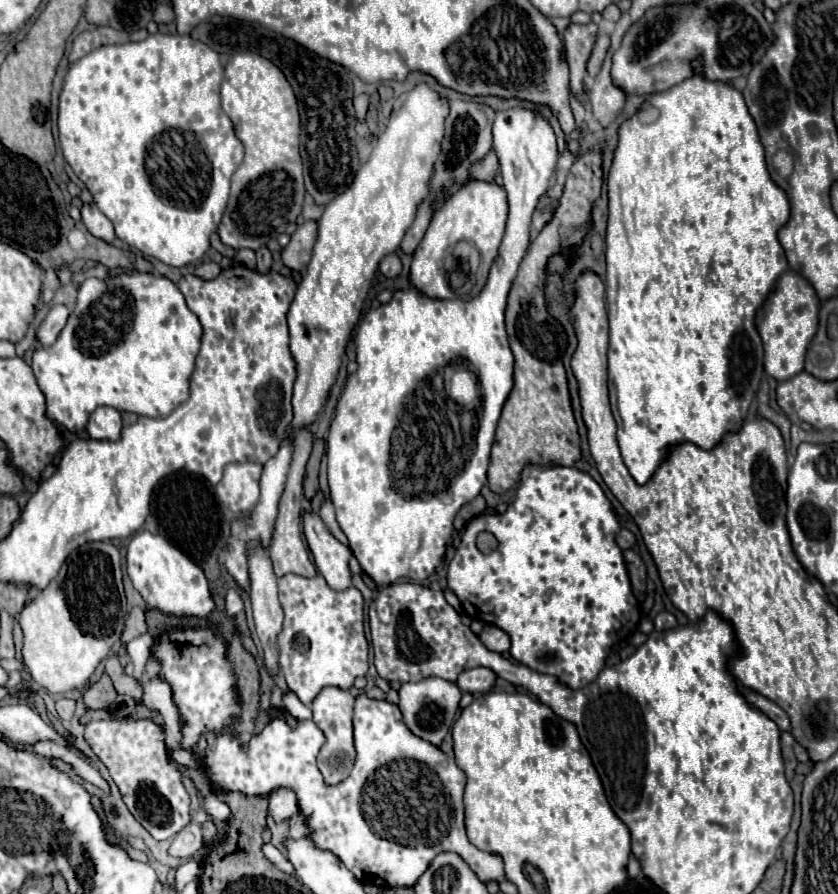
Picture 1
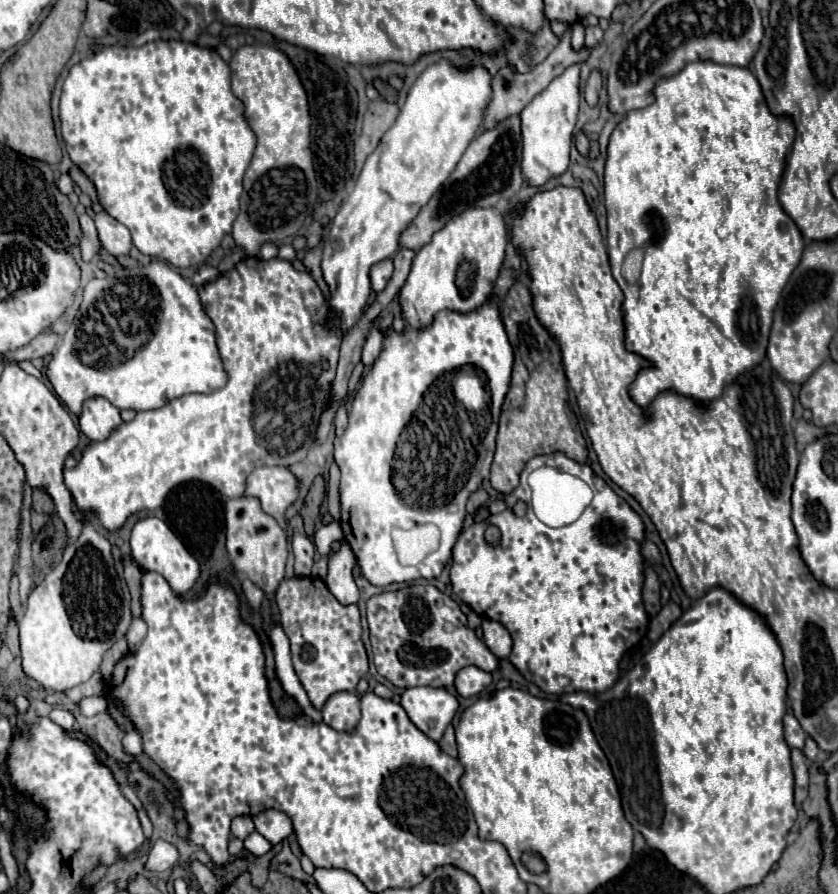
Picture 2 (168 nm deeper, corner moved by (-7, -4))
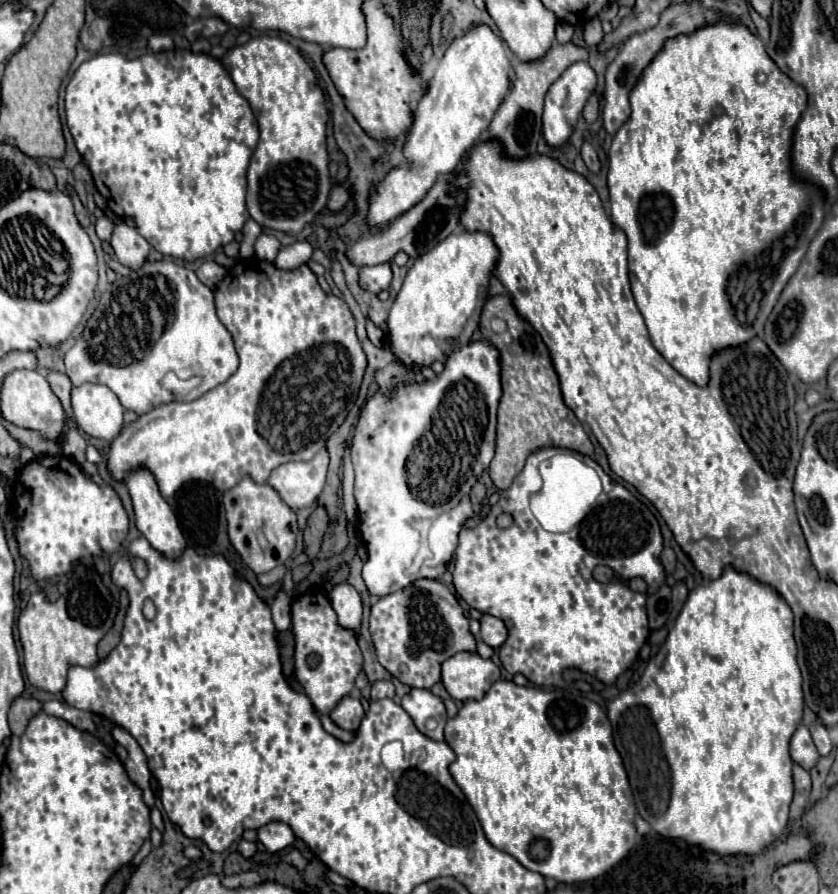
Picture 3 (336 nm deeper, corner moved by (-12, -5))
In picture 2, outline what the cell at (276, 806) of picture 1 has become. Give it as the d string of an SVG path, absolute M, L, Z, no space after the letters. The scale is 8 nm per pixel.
M266 810L266 812L260 812L258 816L254 816L252 820L254 820L254 824L256 824L256 830L258 830L266 840L270 840L272 844L282 842L284 838L288 838L288 836L294 832L292 820L290 820L290 816L286 816L286 812Z

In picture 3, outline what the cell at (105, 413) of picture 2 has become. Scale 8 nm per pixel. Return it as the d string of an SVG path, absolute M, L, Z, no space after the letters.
M83 383L71 387L71 409L79 429L91 437L111 441L123 427L125 409L117 395L105 385Z

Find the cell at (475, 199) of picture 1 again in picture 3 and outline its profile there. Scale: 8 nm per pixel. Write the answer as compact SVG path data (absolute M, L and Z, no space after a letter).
M459 231L413 263L387 319L387 349L399 365L405 369L431 367L433 361L445 359L451 353L445 349L471 341L497 257L499 251L487 233Z

